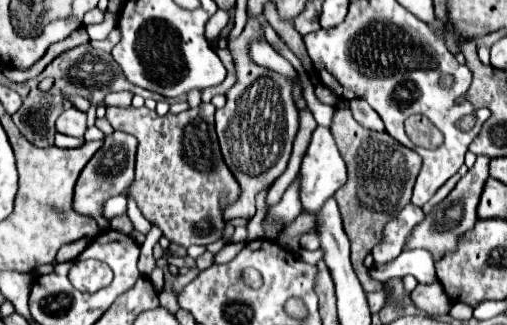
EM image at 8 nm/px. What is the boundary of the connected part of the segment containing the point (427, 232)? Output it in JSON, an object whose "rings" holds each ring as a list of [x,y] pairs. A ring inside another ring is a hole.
{"rings":[[[477,156],[477,162],[473,168],[469,168],[469,172],[457,182],[457,186],[449,192],[449,196],[439,202],[437,206],[433,206],[433,210],[429,214],[425,214],[425,220],[419,222],[407,242],[403,250],[413,250],[413,248],[423,248],[429,250],[433,260],[443,258],[449,252],[455,252],[457,248],[457,240],[459,236],[463,236],[467,230],[471,230],[477,222],[477,204],[479,204],[479,194],[483,190],[483,182],[489,176],[489,158],[487,156]]]}

